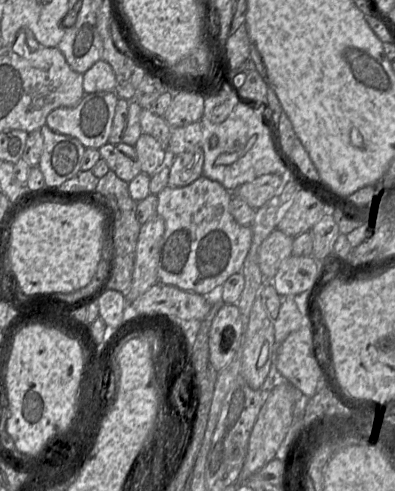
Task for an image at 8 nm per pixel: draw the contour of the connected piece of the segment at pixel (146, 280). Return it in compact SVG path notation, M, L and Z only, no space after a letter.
M158 215L141 225L134 258L132 284L128 295L125 296L128 303L135 301L158 283L157 264L164 231L164 220Z

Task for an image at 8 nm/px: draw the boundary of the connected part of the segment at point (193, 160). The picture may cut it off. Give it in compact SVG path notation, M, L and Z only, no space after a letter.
M201 146L176 155L170 167L167 186L184 187L191 184L202 176L203 163L204 152Z

